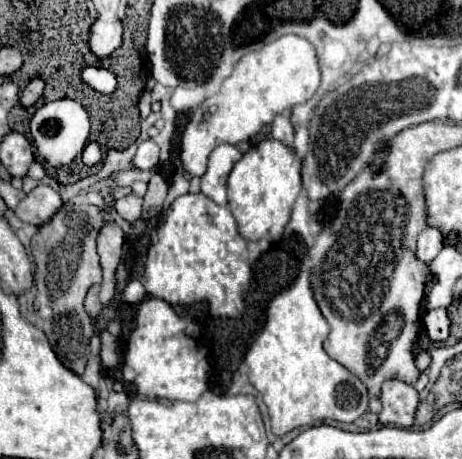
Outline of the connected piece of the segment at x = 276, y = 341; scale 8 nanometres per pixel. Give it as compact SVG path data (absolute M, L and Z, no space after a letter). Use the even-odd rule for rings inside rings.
M301 273L289 289L269 303L265 327L245 355L249 381L269 409L275 437L319 421L353 423L367 411L369 395L365 385L323 351L327 335L329 325L313 299L309 273Z

